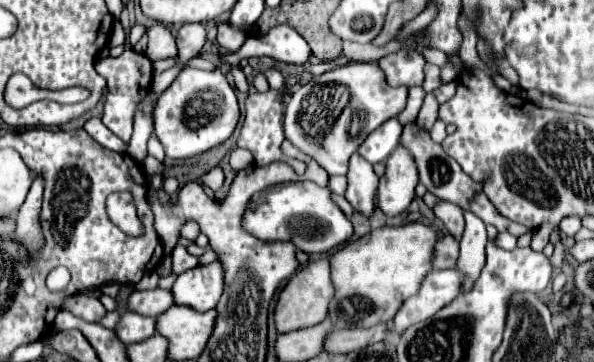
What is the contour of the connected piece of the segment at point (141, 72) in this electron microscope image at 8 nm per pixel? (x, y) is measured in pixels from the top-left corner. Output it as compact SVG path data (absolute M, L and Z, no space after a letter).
M119 58L119 62L98 62L96 64L98 74L102 74L108 82L108 92L104 98L104 114L102 122L124 142L132 136L132 124L134 114L138 108L138 102L148 94L152 84L152 62L148 58Z

